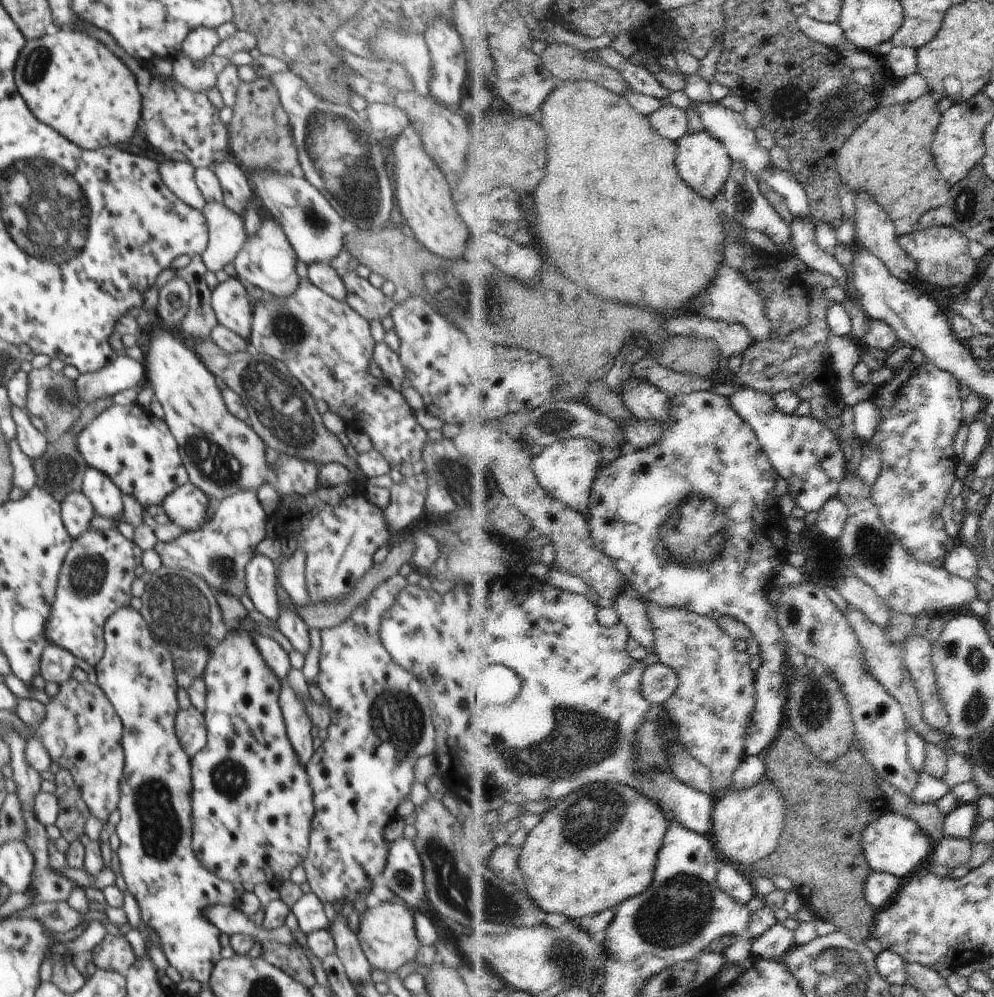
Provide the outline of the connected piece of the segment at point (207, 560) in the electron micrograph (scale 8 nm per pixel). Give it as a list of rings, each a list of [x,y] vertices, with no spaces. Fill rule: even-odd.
[[[240,490],[232,497],[224,498],[217,506],[212,519],[199,529],[191,532],[184,532],[177,540],[173,542],[157,542],[154,551],[162,559],[163,565],[170,569],[188,570],[196,574],[203,580],[214,592],[223,591],[240,599],[242,594],[247,595],[245,586],[245,567],[254,556],[254,547],[267,535],[268,515],[264,513],[263,507],[258,501],[257,495],[252,490]]]

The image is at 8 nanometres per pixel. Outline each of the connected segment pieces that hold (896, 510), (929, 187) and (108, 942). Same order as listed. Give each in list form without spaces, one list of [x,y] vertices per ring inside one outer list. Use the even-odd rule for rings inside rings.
[[[914,360],[904,363],[894,371],[893,379],[883,384],[878,392],[875,404],[881,411],[883,422],[877,436],[870,442],[883,457],[883,472],[873,487],[875,504],[881,509],[881,515],[887,526],[898,536],[903,546],[919,562],[930,563],[937,558],[946,558],[956,547],[954,538],[946,534],[942,510],[946,494],[950,492],[956,479],[956,454],[952,444],[962,422],[962,400],[958,380],[950,372],[940,370],[929,361],[916,365]]]
[[[932,92],[926,93],[915,102],[880,106],[840,151],[838,166],[835,168],[838,168],[842,184],[850,186],[856,194],[863,190],[876,198],[891,215],[900,237],[914,233],[920,218],[926,212],[943,206],[948,200],[948,192],[952,189],[952,184],[948,183],[936,169],[931,150],[940,118],[942,112],[938,110],[938,101],[932,96]]]
[[[107,934],[93,950],[93,962],[97,968],[124,975],[135,962],[133,947],[124,936]]]

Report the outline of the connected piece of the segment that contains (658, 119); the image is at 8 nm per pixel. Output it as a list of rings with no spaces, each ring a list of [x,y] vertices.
[[[669,105],[662,107],[651,115],[655,130],[668,139],[679,142],[688,133],[688,110]]]

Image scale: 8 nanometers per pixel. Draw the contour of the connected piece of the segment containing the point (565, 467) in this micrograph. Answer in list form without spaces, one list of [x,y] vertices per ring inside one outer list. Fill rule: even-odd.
[[[583,437],[557,441],[534,458],[533,468],[548,494],[562,500],[567,506],[576,508],[588,519],[591,518],[591,497],[595,483],[604,470],[603,445],[596,443],[595,439]]]

